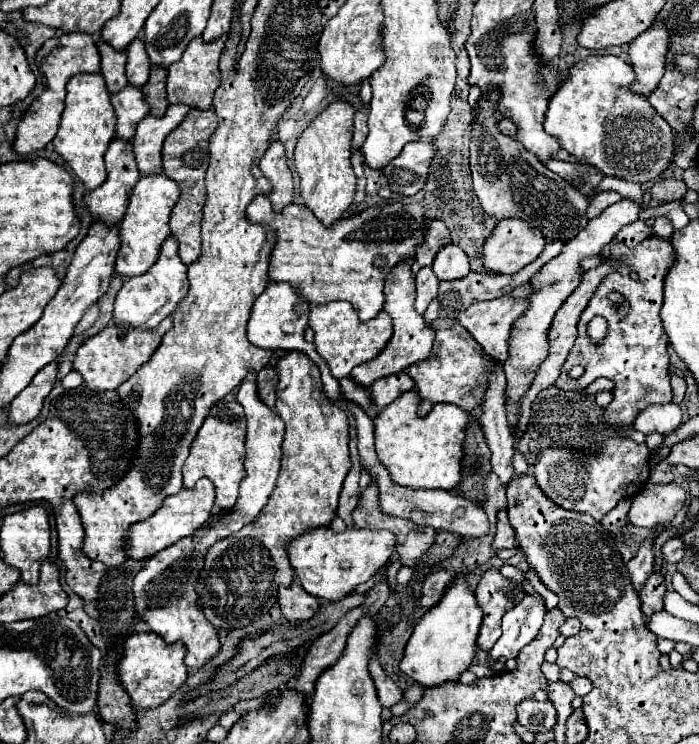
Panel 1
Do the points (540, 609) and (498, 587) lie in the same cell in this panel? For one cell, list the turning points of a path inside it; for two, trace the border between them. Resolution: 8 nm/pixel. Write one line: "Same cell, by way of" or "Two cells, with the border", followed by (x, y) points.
Two cells, with the border (488, 652), (492, 650), (494, 644), (501, 636), (501, 621), (504, 614), (528, 595)

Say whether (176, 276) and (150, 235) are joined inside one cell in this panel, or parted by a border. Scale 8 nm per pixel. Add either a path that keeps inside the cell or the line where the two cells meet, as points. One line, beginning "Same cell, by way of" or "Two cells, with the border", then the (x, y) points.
Two cells, with the border (125, 279), (147, 272), (156, 263), (162, 244), (166, 241), (166, 238), (169, 238), (171, 235)

